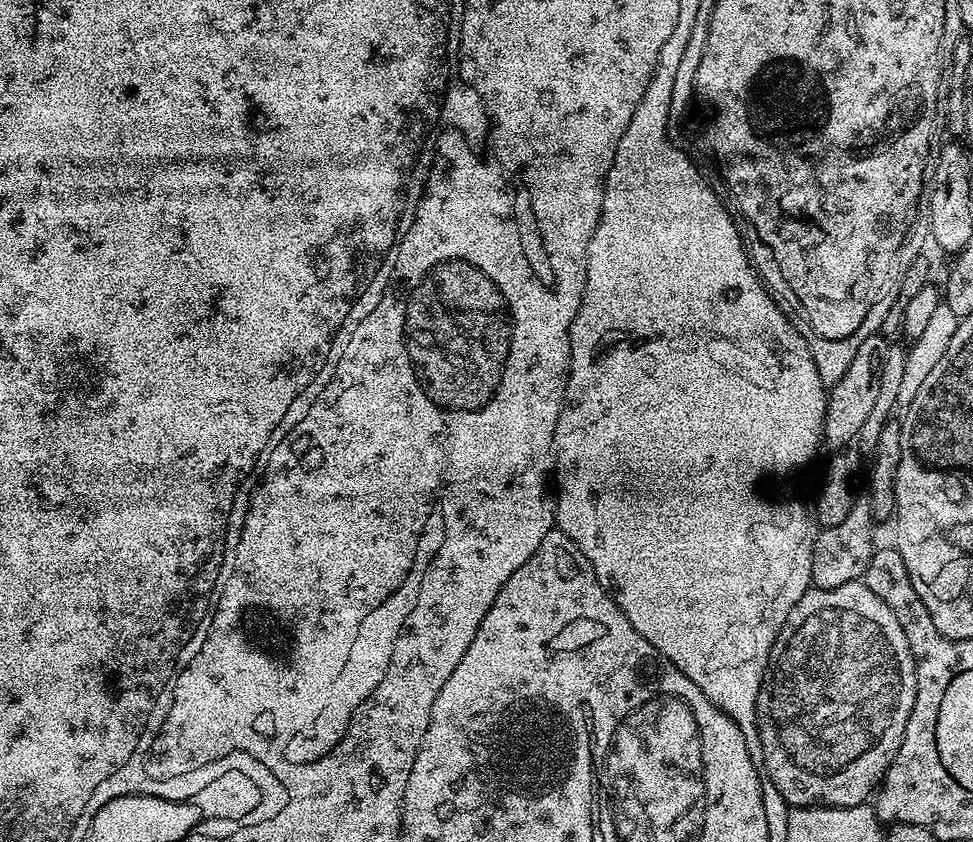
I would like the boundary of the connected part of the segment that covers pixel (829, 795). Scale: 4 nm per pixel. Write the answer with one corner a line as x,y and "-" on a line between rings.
860,580
837,588
809,588
805,596
796,602
794,610
790,610
774,642
756,703
756,729
760,735
762,768
767,779
792,808
849,808
865,803
877,791
880,781
892,765
892,759
898,754
915,697
916,664
912,661
906,634
902,634
902,626
898,626
898,618
890,614
890,606
886,606
886,602
882,602
882,598
878,598
878,594
871,592

